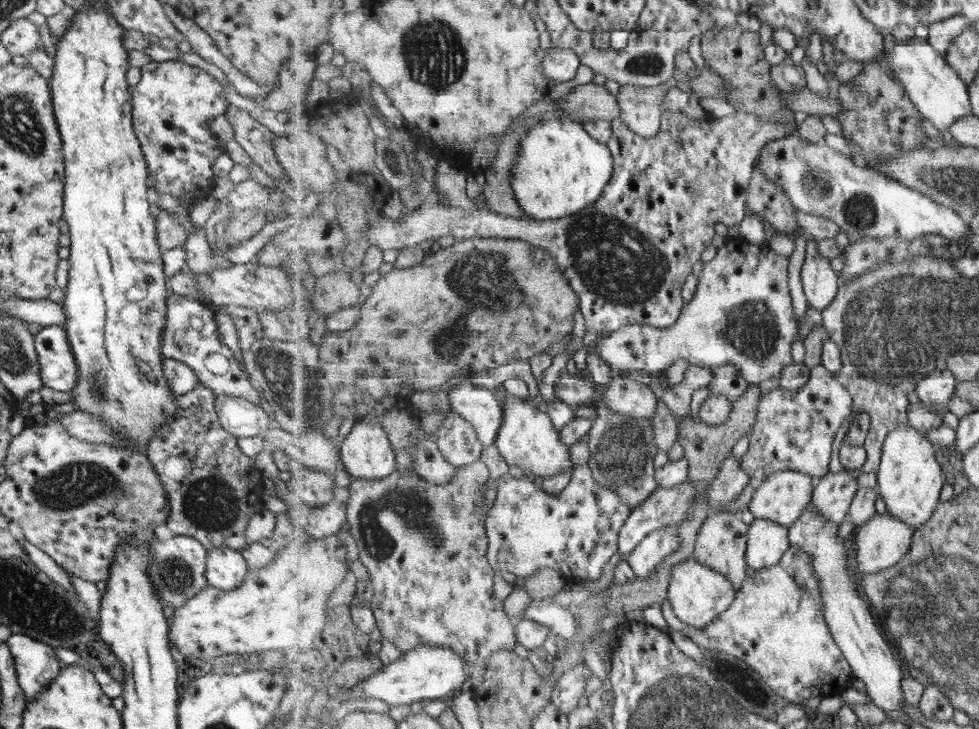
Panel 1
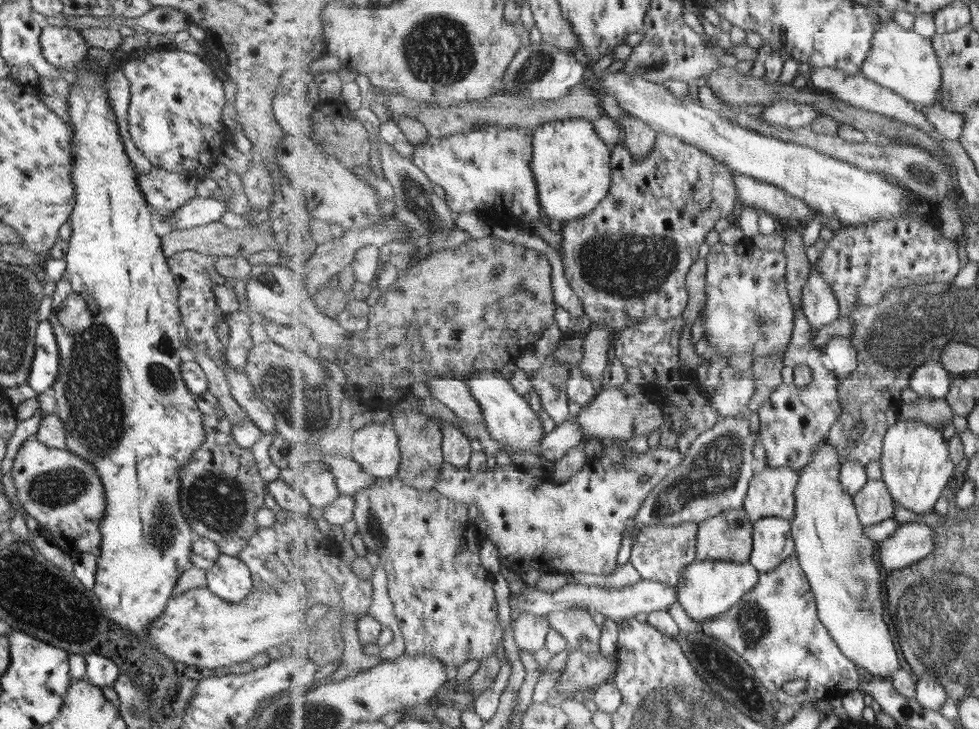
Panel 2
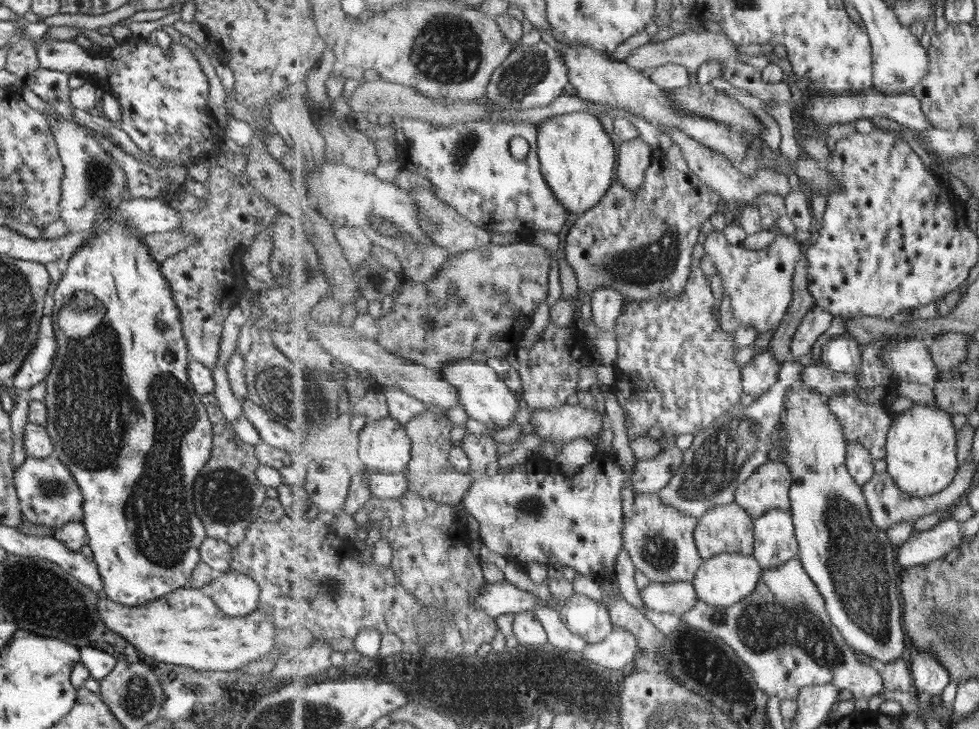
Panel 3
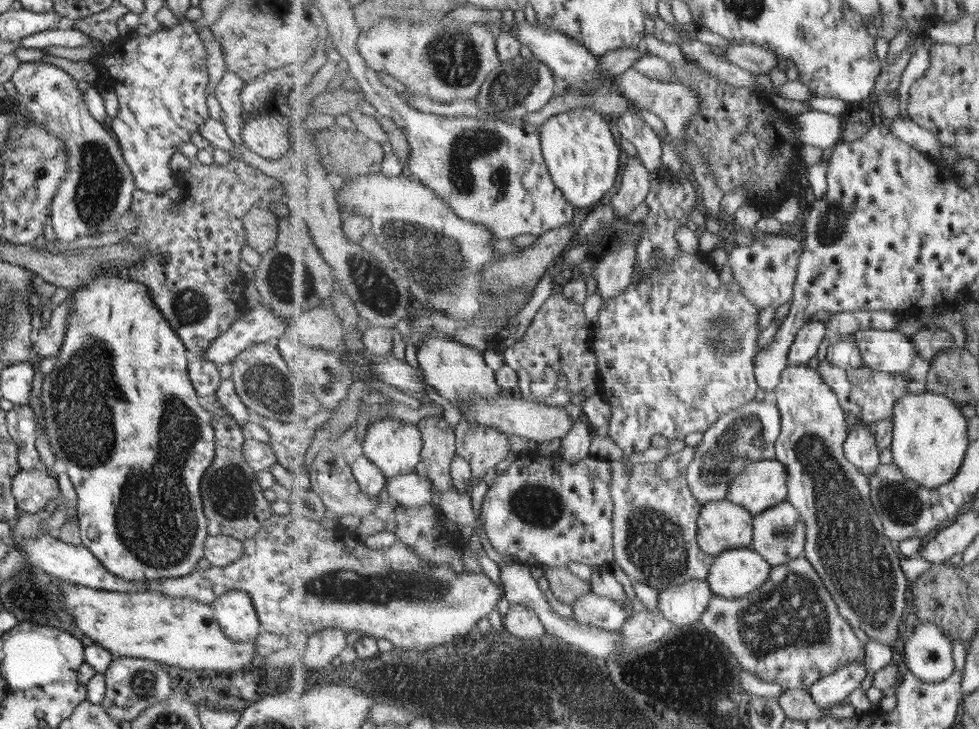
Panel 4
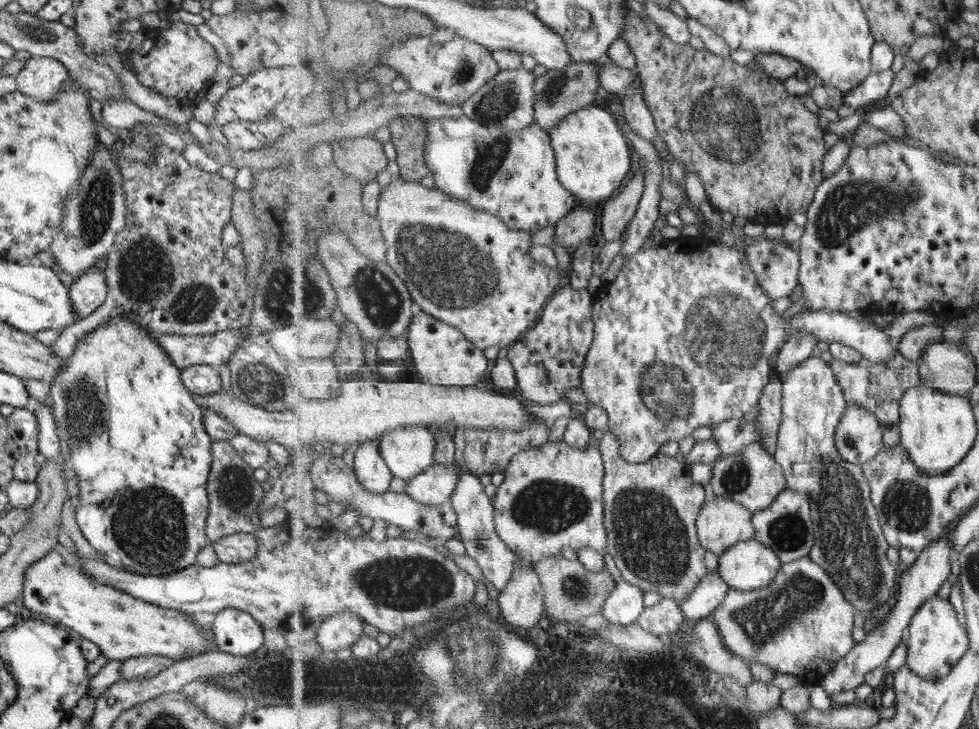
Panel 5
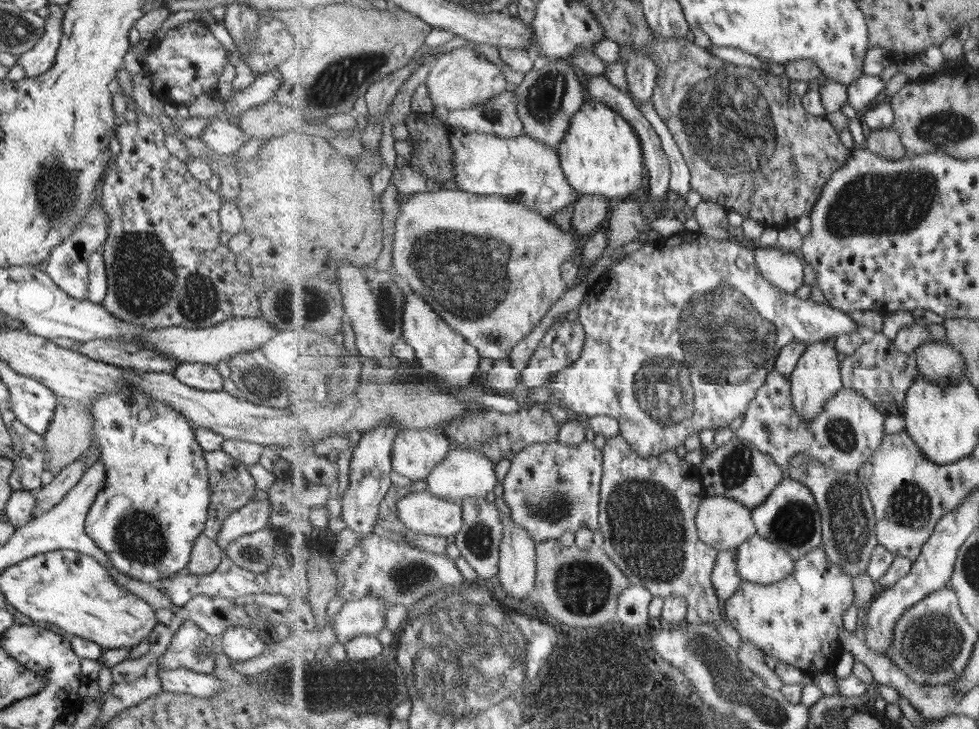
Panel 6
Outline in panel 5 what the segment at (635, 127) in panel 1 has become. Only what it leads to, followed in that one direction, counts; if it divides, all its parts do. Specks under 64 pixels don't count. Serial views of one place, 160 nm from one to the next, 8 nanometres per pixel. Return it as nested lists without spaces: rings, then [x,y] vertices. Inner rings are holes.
[[[635,173],[628,179],[626,187],[604,205],[602,210],[602,227],[599,236],[608,240],[621,239],[635,218],[640,200],[645,190],[645,175]]]

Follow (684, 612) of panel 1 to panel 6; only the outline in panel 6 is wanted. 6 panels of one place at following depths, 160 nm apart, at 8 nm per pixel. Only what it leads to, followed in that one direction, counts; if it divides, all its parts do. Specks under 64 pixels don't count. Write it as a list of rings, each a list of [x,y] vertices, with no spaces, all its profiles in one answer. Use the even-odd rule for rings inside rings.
[[[759,533],[738,547],[736,559],[741,578],[761,585],[785,581],[796,568],[796,560],[788,550]]]

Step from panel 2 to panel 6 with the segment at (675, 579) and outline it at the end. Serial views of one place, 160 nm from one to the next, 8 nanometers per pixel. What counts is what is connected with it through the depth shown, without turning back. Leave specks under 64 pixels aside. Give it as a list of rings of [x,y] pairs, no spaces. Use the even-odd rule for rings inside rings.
[[[621,435],[608,440],[602,453],[604,477],[600,492],[600,527],[604,534],[603,547],[607,554],[628,576],[632,585],[641,585],[649,589],[654,596],[684,596],[689,603],[687,622],[716,624],[717,631],[725,638],[725,642],[739,650],[742,645],[741,636],[736,626],[724,615],[724,602],[713,588],[712,572],[718,559],[718,550],[700,539],[696,525],[700,504],[706,496],[700,469],[679,458],[674,449],[643,458]]]

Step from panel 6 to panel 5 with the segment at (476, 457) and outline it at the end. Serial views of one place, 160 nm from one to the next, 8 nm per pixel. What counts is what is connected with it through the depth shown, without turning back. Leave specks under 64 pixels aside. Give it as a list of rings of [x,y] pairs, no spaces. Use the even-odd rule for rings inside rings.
[[[458,462],[445,466],[436,463],[425,473],[406,481],[404,492],[423,504],[437,506],[449,503],[460,480],[460,467]]]

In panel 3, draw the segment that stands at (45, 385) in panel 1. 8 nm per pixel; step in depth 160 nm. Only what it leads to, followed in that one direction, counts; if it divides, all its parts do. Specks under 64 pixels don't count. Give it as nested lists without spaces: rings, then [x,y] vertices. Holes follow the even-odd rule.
[[[49,315],[40,318],[35,343],[10,382],[20,393],[25,393],[31,386],[45,380],[45,376],[52,369],[52,361],[57,349],[52,326],[53,322]]]

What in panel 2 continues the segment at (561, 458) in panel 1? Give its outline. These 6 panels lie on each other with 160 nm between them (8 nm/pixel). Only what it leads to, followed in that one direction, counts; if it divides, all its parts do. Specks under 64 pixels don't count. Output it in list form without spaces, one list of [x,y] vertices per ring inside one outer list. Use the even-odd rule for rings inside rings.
[[[479,370],[470,375],[465,382],[469,385],[472,395],[482,408],[484,422],[489,426],[489,432],[495,440],[507,444],[513,450],[538,452],[541,442],[546,434],[543,432],[543,424],[537,413],[529,406],[526,396],[519,394],[510,380],[501,378],[499,372],[495,370]]]

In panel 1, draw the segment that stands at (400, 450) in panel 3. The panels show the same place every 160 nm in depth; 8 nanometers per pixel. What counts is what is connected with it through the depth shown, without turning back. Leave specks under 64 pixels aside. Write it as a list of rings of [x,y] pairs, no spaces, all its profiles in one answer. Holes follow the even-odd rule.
[[[362,419],[355,421],[349,434],[343,439],[340,455],[347,472],[357,480],[381,479],[397,471],[396,452],[393,449],[388,432],[379,419]]]

